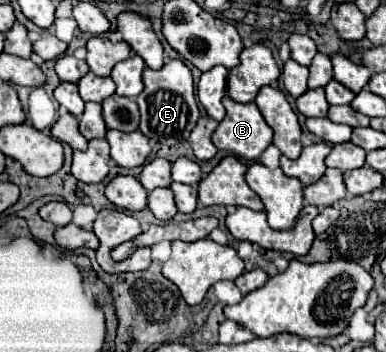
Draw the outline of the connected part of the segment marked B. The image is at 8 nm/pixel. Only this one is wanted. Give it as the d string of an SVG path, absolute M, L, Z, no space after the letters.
M225 96L223 106L227 110L227 116L213 132L213 144L219 150L227 150L239 158L257 160L271 144L273 130L267 126L253 102L241 104Z

